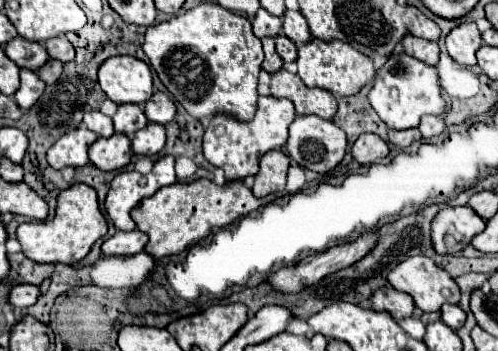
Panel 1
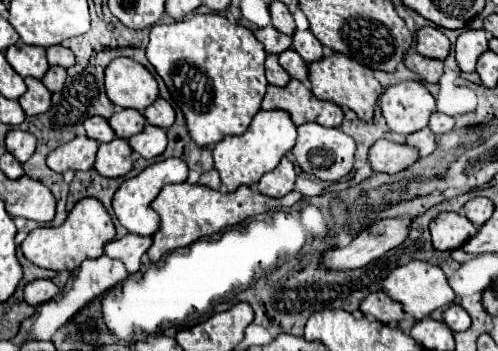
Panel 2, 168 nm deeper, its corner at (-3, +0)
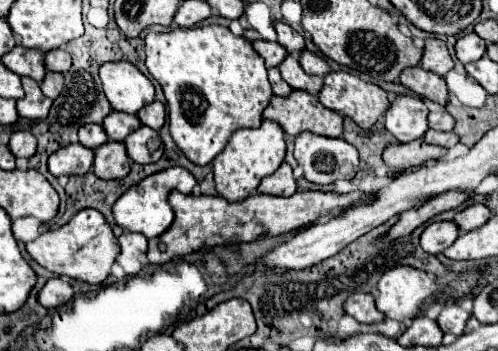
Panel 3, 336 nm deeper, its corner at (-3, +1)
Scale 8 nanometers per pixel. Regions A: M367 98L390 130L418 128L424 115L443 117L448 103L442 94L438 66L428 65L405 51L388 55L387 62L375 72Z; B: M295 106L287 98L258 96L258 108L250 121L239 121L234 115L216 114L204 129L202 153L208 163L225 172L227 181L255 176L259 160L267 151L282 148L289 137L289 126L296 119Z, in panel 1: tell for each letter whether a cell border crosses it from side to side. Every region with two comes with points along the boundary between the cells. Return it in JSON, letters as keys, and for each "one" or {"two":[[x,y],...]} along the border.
{"A":"one","B":"one"}

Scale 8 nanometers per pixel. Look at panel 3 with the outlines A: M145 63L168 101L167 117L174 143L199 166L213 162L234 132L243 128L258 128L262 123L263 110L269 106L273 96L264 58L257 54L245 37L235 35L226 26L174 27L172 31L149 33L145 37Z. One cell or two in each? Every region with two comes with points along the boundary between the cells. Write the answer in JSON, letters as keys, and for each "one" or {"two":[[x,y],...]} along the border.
{"A":"one"}

